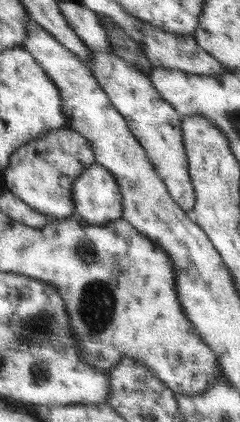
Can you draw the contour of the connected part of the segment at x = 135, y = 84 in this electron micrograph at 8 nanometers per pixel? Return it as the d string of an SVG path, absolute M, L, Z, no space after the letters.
M91 50L89 69L98 85L106 92L110 103L119 111L138 143L146 150L149 162L163 179L171 198L191 214L195 204L195 189L189 176L187 153L183 144L182 115L162 99L151 85L148 75L138 71L117 55Z

